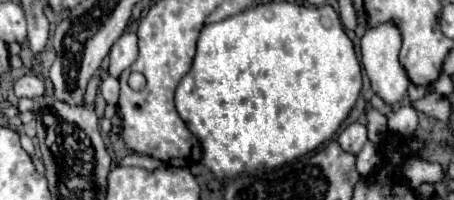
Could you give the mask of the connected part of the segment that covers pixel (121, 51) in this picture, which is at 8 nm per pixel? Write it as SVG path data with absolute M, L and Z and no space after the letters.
M124 32L110 50L110 76L118 78L138 58L138 38L134 32Z

